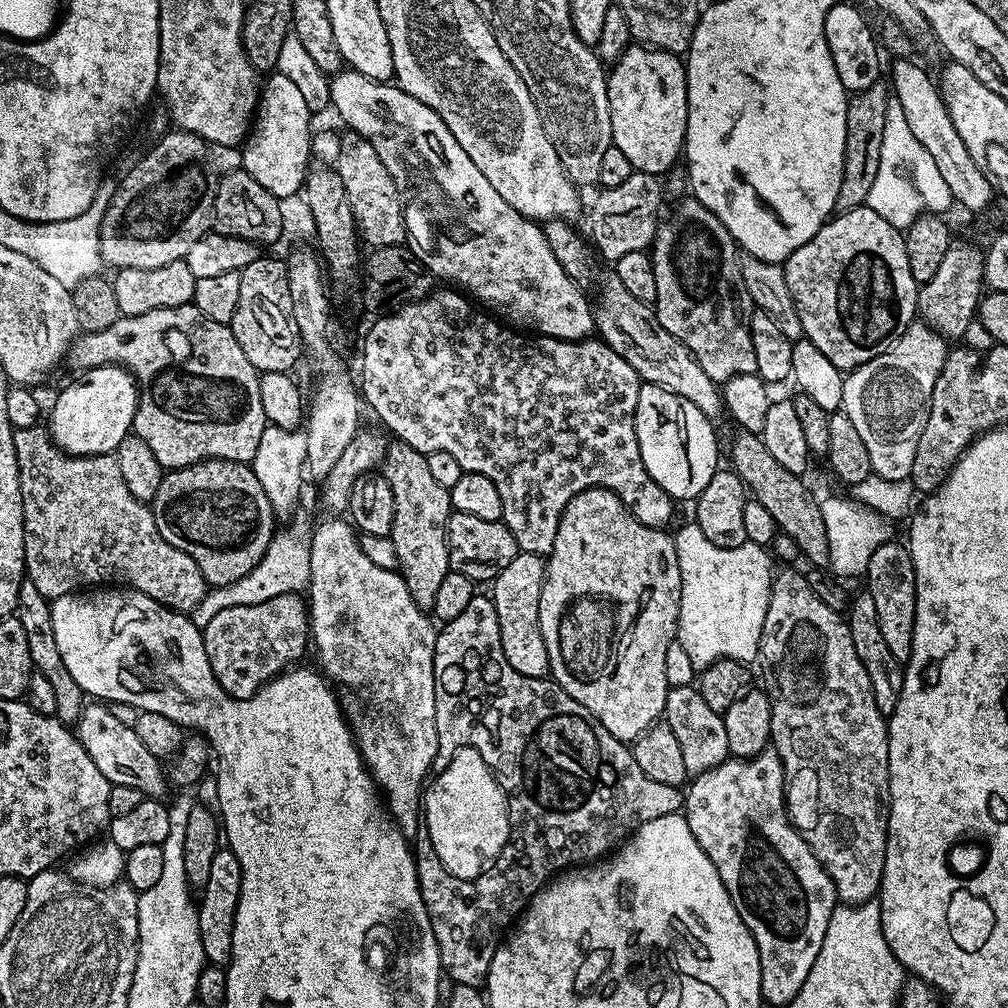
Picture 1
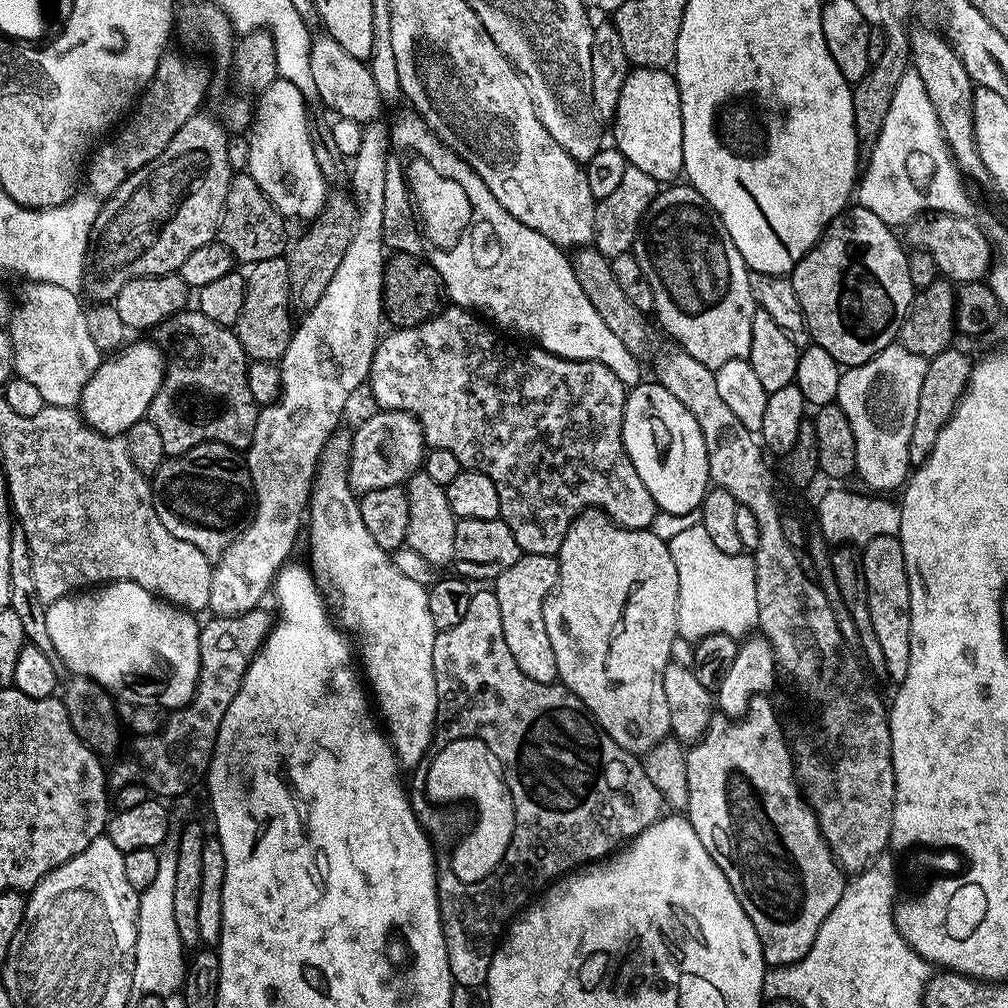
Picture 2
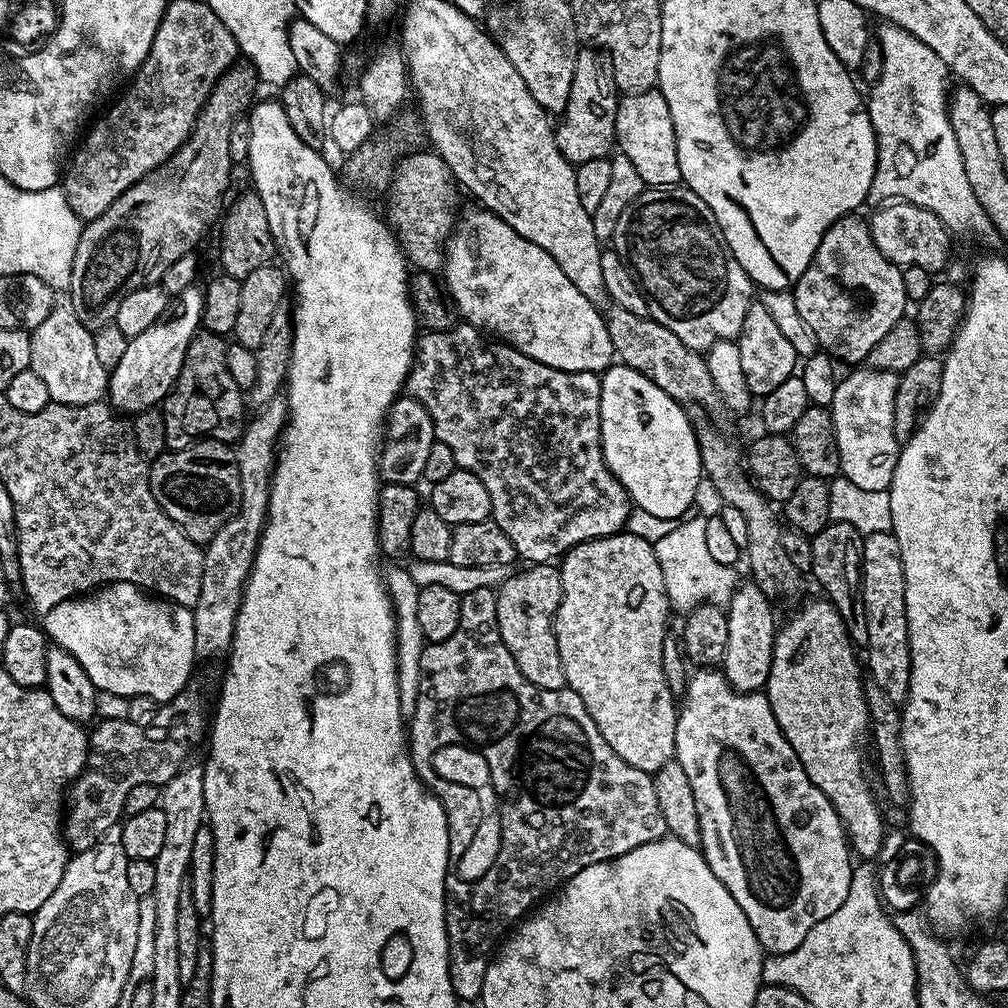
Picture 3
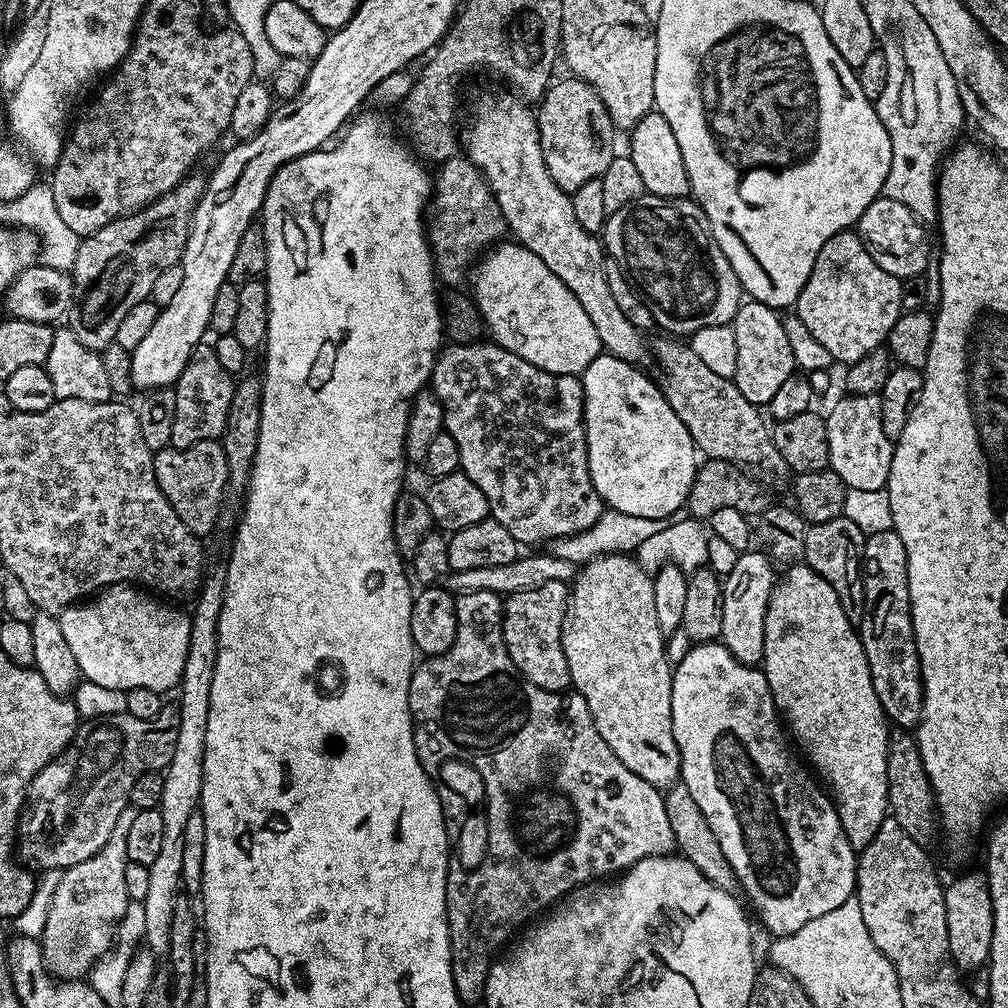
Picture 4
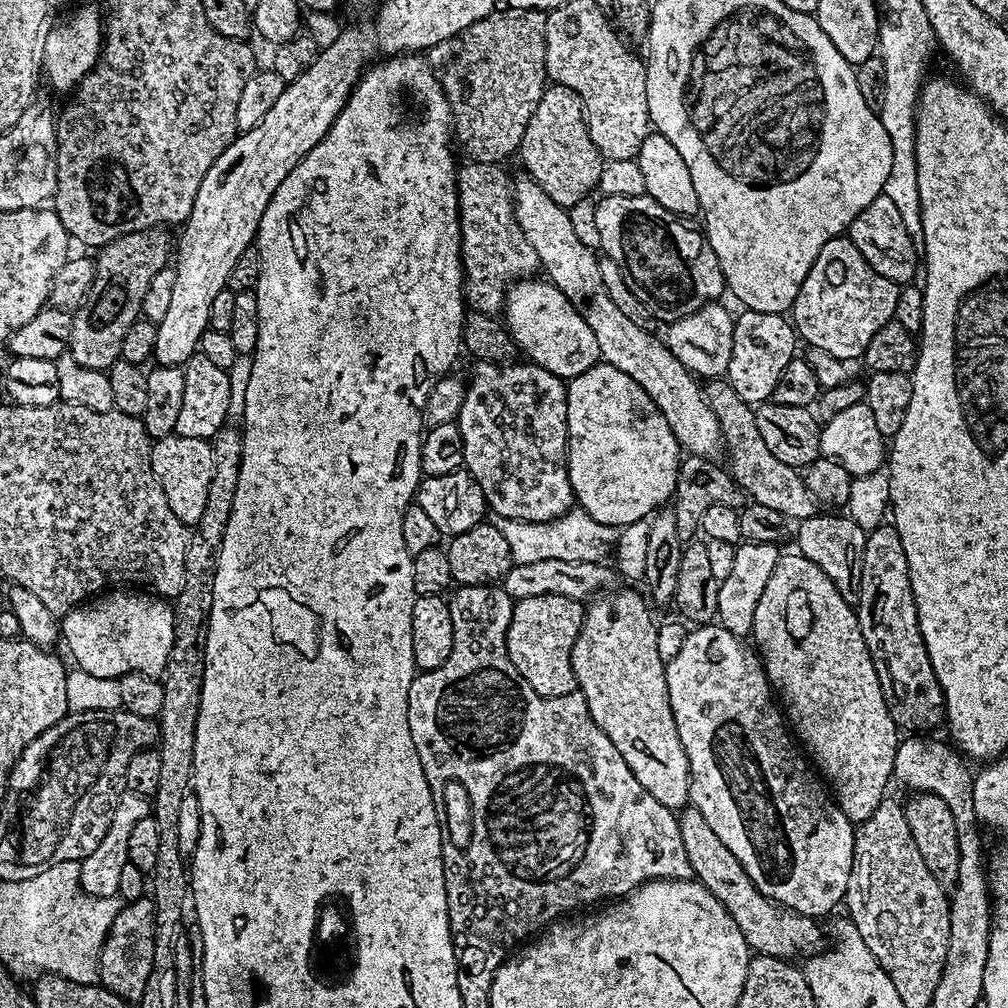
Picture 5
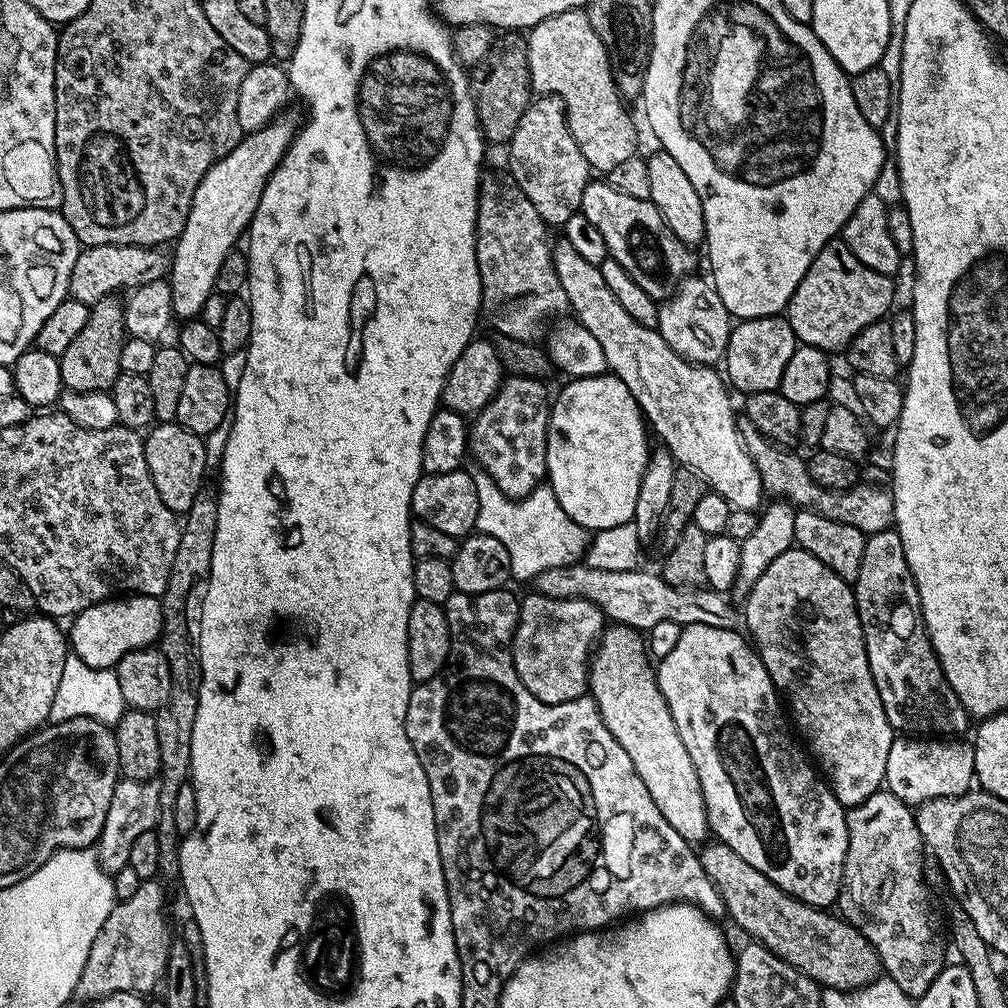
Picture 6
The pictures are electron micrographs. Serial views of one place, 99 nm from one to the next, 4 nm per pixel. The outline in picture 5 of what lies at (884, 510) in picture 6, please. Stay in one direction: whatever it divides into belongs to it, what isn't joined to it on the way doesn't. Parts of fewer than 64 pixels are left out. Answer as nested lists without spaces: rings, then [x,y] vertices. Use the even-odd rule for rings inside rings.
[[[724,378],[709,379],[706,395],[710,410],[714,410],[720,423],[722,448],[726,456],[728,452],[727,467],[736,479],[737,486],[744,490],[745,497],[751,503],[761,503],[762,506],[776,510],[788,522],[799,522],[817,515],[816,499],[814,494],[810,494],[810,490],[806,490],[803,475],[797,469],[786,466],[786,462],[774,458],[774,454],[770,454],[766,447],[766,442],[762,442],[753,405],[738,398],[738,394],[734,394],[734,390]]]

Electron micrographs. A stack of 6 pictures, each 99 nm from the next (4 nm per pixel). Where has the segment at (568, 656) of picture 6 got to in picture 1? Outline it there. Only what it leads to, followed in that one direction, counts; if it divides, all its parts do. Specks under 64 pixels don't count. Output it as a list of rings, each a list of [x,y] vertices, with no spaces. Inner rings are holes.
[[[517,551],[514,562],[502,570],[495,580],[491,581],[490,599],[496,613],[498,614],[498,630],[502,638],[502,654],[506,654],[506,662],[518,670],[526,678],[544,678],[549,675],[548,655],[546,654],[546,642],[542,638],[542,630],[538,622],[538,606],[540,605],[540,595],[544,585],[544,574],[546,571],[546,560],[543,556],[535,556],[532,552]]]

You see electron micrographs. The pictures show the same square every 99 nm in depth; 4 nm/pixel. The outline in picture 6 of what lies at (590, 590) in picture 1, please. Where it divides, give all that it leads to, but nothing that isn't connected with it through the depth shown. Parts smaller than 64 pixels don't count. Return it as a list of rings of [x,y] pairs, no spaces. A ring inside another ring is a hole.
[[[615,622],[605,627],[588,665],[588,692],[598,706],[602,722],[606,722],[606,730],[610,730],[618,746],[622,746],[622,750],[630,754],[630,762],[634,762],[638,778],[646,782],[646,790],[650,790],[654,806],[662,810],[662,818],[666,818],[666,822],[670,822],[670,826],[674,826],[674,830],[678,830],[678,834],[682,834],[682,838],[689,844],[703,845],[709,839],[710,829],[702,786],[698,782],[694,762],[686,746],[682,746],[682,737],[678,734],[678,726],[674,726],[670,706],[656,681],[656,668],[650,659],[645,637],[637,629]]]

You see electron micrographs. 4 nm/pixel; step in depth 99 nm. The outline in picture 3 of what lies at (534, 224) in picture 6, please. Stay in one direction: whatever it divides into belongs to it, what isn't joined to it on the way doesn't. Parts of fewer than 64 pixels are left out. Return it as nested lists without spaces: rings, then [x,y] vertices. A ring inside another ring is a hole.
[[[434,150],[428,152],[416,152],[405,155],[396,165],[396,171],[392,174],[392,183],[390,193],[392,192],[392,201],[388,204],[386,219],[393,232],[396,233],[396,239],[400,241],[400,246],[404,250],[405,257],[413,269],[422,272],[431,272],[440,274],[444,271],[444,257],[446,255],[446,245],[450,233],[454,228],[454,219],[452,220],[452,211],[456,208],[456,192],[458,185],[456,176],[446,166],[446,162]]]

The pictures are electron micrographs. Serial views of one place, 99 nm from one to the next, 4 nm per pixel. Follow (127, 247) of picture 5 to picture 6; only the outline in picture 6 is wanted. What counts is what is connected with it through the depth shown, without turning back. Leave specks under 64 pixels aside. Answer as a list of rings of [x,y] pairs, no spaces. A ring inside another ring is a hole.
[[[110,295],[91,305],[86,326],[82,326],[78,338],[74,338],[59,356],[63,387],[69,392],[108,392],[112,389],[121,374],[120,359],[125,339],[123,303]]]

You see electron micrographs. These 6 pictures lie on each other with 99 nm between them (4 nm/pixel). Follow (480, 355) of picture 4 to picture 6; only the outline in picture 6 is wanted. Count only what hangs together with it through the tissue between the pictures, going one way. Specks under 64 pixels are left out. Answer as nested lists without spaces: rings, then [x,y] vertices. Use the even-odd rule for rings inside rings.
[[[508,376],[503,381],[497,394],[493,397],[492,401],[487,406],[481,409],[480,412],[475,414],[474,419],[470,424],[470,456],[474,461],[477,460],[480,463],[479,467],[493,480],[498,486],[498,490],[502,490],[510,497],[511,500],[519,500],[523,497],[528,496],[536,488],[541,487],[545,483],[546,473],[548,467],[546,466],[546,434],[548,433],[548,418],[550,415],[550,392],[546,389],[545,381],[535,380],[534,378],[522,378],[521,376]]]

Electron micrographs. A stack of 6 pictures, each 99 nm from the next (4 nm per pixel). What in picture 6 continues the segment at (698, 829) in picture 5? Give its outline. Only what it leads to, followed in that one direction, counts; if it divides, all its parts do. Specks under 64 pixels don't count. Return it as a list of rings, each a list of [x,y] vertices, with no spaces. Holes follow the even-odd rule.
[[[708,842],[699,849],[698,855],[702,862],[702,870],[706,870],[710,882],[714,882],[722,898],[727,919],[732,919],[748,935],[748,938],[766,946],[778,958],[782,958],[787,964],[794,966],[811,980],[815,980],[817,984],[825,989],[853,992],[855,988],[865,988],[881,975],[880,959],[874,946],[870,946],[870,942],[866,942],[863,934],[853,924],[849,924],[843,916],[822,908],[815,908],[786,894],[786,890],[770,882],[770,878],[766,878],[762,870],[754,870],[750,862],[746,862],[739,854],[734,854],[730,846],[719,842]]]

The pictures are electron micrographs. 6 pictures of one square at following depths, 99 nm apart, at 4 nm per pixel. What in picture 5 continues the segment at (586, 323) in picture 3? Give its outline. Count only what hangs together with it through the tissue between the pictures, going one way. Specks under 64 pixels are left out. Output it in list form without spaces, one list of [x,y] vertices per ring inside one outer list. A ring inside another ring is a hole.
[[[521,278],[508,290],[504,298],[502,320],[514,338],[517,349],[529,361],[561,378],[571,378],[590,370],[601,359],[598,338],[586,326],[586,318],[570,306],[566,294],[547,278]]]

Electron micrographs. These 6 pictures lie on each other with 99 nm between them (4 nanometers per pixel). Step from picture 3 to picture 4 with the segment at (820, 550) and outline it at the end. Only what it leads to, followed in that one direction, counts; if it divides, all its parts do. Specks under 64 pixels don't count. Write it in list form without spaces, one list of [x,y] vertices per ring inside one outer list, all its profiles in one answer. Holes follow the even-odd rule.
[[[844,515],[830,518],[830,522],[808,524],[805,530],[806,546],[803,563],[813,568],[818,575],[830,582],[834,594],[838,594],[838,602],[842,610],[846,610],[846,618],[851,624],[859,625],[864,613],[864,573],[862,557],[866,533],[850,518]]]

